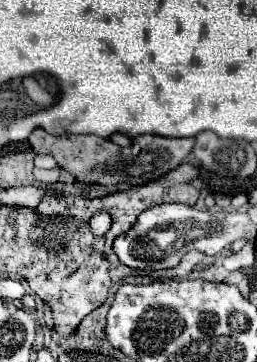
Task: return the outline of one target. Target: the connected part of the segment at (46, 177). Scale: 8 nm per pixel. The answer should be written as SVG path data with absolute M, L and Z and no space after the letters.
M56 166L51 170L34 168L33 173L35 173L38 181L43 182L46 185L50 185L58 181L60 170L59 166Z

